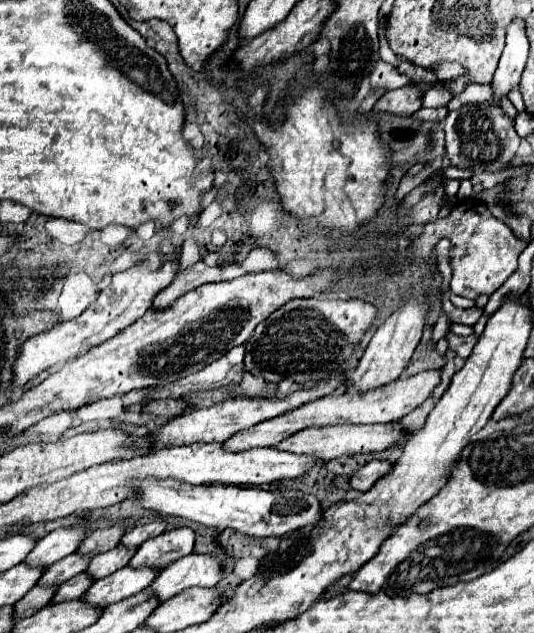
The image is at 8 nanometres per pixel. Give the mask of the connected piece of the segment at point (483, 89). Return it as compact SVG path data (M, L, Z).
M468 84L468 86L464 88L464 94L456 96L448 106L450 106L450 110L454 110L454 108L462 106L464 102L480 102L480 100L488 100L488 96L494 96L490 84Z

